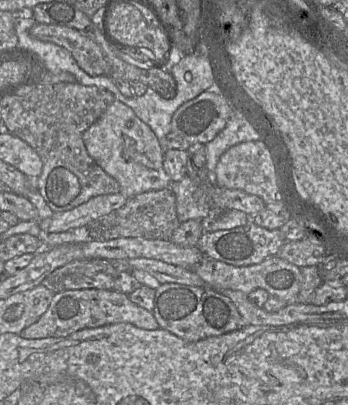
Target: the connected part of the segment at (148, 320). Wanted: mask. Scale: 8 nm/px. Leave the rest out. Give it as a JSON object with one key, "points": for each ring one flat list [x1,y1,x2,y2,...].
{"points":[[81,289,55,293,46,312,38,321,24,328,19,336,26,339,67,337,81,329,115,323,129,323,146,330,159,328,153,312,134,304,128,295,113,289]]}

